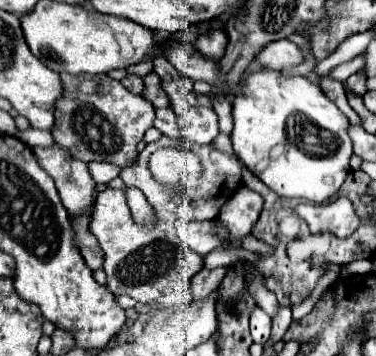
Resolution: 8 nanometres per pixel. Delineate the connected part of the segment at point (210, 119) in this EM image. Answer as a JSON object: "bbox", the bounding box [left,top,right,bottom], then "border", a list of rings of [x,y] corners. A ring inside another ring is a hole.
{"bbox":[179,107,219,143],"border":[[[191,107],[189,115],[179,121],[179,129],[189,141],[211,143],[219,135],[219,119],[211,107]]]}

